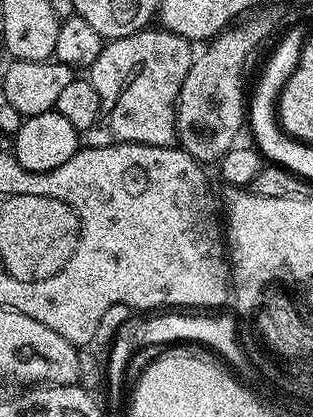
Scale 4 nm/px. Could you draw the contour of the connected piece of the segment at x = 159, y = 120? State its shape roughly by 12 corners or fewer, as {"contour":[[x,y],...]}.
{"contour":[[161,26],[104,43],[89,148],[176,143],[192,41]]}

